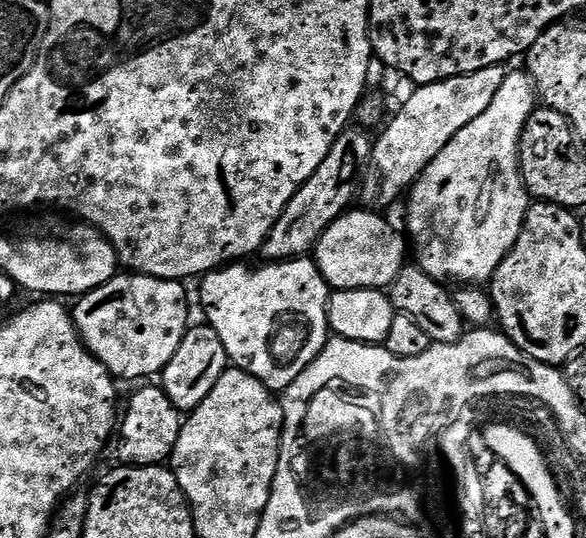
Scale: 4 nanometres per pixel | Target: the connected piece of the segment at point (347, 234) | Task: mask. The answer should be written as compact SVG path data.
M353 207L348 213L335 219L335 223L327 227L327 231L323 231L323 235L317 240L315 260L330 290L385 291L395 279L395 275L399 275L399 271L407 263L407 241L402 234L401 237L385 215L365 207Z

